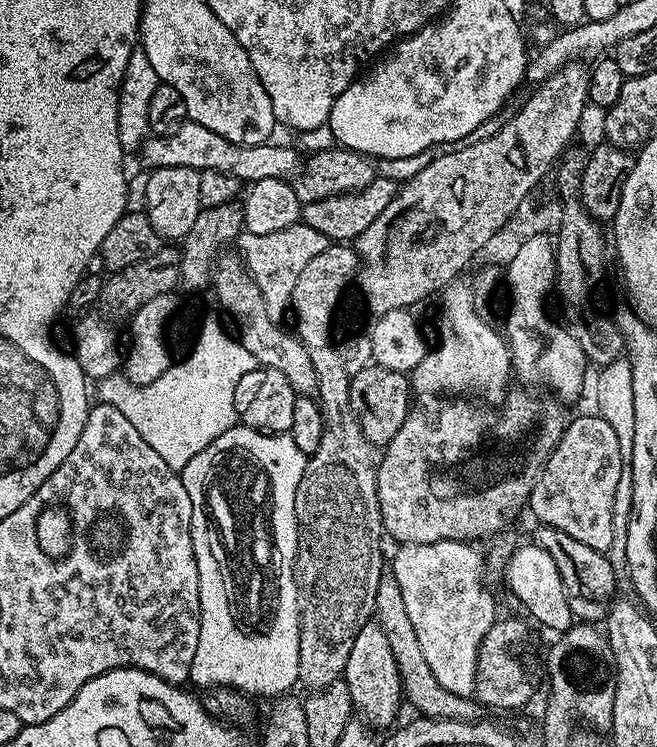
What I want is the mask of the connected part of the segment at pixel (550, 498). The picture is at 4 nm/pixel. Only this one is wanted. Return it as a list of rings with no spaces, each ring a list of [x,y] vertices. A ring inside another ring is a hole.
[[[592,412],[573,417],[531,491],[528,510],[541,525],[562,530],[591,549],[607,553],[614,538],[614,493],[620,473],[618,436],[610,422]]]

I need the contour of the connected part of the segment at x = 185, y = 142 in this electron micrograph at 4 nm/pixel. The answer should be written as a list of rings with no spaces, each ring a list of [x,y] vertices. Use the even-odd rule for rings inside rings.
[[[185,119],[176,127],[175,132],[168,136],[153,135],[145,139],[138,149],[138,156],[144,159],[145,169],[169,168],[170,166],[186,166],[202,173],[206,170],[221,172],[233,176],[241,182],[251,182],[262,178],[278,178],[288,180],[295,177],[302,168],[302,156],[284,144],[269,142],[258,146],[235,144],[222,134],[214,134],[214,130],[206,130],[206,126],[195,124],[193,120]]]

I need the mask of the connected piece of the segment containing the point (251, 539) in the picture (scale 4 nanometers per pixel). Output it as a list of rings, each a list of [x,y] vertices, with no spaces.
[[[237,426],[226,430],[226,434],[214,438],[214,442],[210,442],[210,446],[206,446],[206,450],[194,454],[194,458],[190,458],[190,462],[186,462],[186,466],[182,469],[182,479],[186,486],[186,494],[190,494],[190,506],[192,507],[192,545],[194,546],[194,558],[198,562],[198,590],[200,591],[200,633],[198,634],[198,650],[194,650],[194,666],[190,666],[190,674],[188,675],[188,679],[193,685],[195,683],[201,684],[204,690],[211,689],[213,686],[218,688],[234,688],[237,692],[243,692],[252,698],[255,698],[255,696],[280,698],[285,694],[291,693],[293,691],[292,687],[297,687],[300,679],[300,675],[298,674],[298,642],[300,641],[300,610],[302,601],[296,586],[296,555],[298,554],[300,531],[298,530],[298,522],[296,521],[294,498],[298,490],[298,482],[302,482],[302,474],[304,473],[305,467],[306,454],[302,450],[298,450],[298,446],[294,446],[294,438],[291,434],[269,434],[267,432],[261,432],[258,428]]]

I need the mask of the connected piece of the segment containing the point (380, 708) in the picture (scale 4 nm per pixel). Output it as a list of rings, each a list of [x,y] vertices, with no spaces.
[[[375,619],[368,620],[362,630],[354,638],[354,646],[350,649],[350,658],[346,658],[346,666],[342,677],[348,683],[353,709],[359,719],[373,729],[379,730],[387,724],[397,723],[396,715],[402,705],[402,689],[398,662],[394,662],[394,653],[390,651],[390,641],[382,631],[382,626]]]

